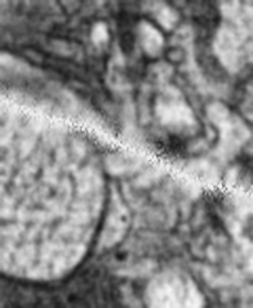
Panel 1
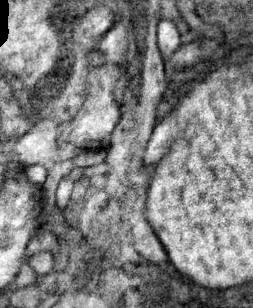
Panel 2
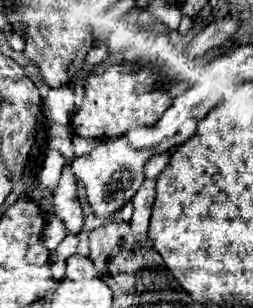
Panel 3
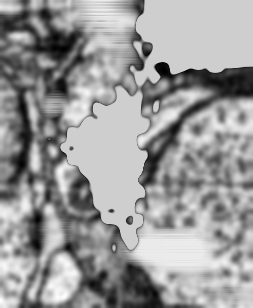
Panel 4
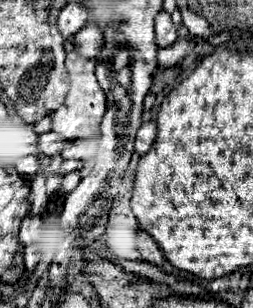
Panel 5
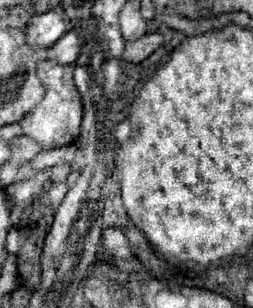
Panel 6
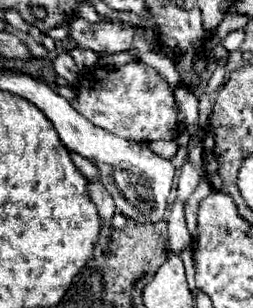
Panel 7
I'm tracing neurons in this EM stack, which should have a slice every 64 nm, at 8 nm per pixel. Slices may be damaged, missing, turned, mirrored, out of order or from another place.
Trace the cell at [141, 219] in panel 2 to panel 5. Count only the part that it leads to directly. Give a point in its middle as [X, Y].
[147, 247]

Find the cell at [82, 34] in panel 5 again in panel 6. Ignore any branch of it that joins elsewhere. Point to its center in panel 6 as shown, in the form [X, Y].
[66, 51]

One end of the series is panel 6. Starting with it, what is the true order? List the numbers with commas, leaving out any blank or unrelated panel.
6, 5, 2, 1, 3, 7, 4

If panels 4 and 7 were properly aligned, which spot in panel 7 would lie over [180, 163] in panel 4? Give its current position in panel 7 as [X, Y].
[51, 174]

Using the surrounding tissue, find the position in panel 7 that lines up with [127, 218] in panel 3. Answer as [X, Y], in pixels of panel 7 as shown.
[124, 221]

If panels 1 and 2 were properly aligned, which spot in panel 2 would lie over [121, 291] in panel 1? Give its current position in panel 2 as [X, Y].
[137, 299]

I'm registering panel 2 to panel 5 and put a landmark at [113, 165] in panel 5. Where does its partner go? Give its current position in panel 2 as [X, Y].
[124, 171]

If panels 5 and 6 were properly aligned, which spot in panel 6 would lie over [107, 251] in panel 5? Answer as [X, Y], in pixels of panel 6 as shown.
[104, 253]

